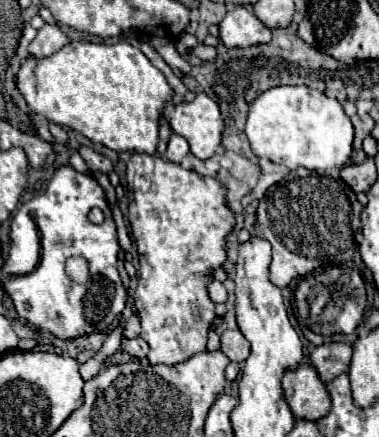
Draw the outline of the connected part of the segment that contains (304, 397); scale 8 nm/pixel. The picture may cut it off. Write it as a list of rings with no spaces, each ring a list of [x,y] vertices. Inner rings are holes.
[[[298,365],[282,379],[284,399],[296,419],[318,421],[330,411],[330,395],[312,365]]]

